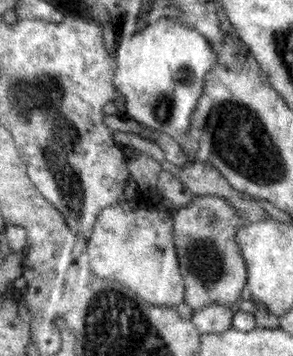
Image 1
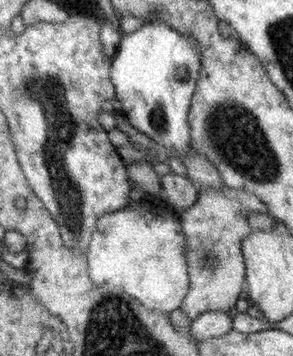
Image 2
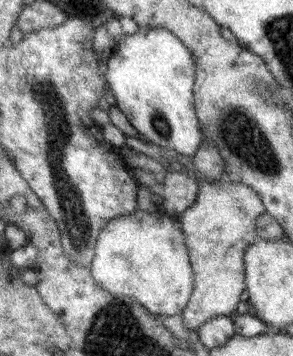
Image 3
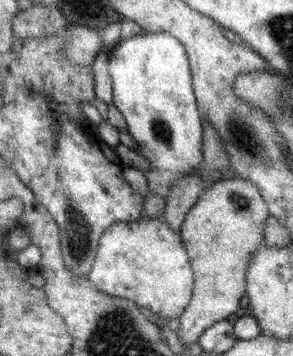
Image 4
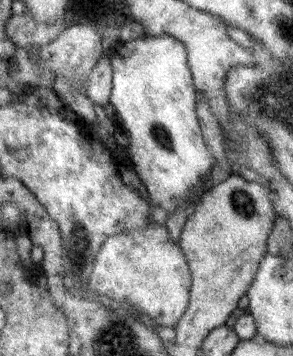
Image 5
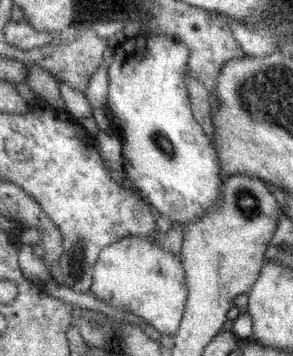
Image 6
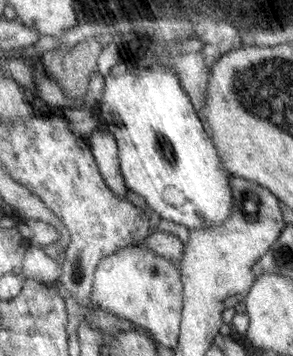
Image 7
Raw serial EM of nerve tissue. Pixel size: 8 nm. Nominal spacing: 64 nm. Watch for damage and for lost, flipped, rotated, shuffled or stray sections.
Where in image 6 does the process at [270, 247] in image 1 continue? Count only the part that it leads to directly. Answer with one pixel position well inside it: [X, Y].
[290, 308]

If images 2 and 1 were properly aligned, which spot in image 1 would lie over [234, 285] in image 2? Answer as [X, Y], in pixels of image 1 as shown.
[235, 286]

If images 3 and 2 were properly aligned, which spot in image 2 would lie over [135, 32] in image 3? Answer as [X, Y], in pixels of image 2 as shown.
[136, 32]

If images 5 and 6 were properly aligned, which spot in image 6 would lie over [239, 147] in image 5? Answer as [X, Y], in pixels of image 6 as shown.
[240, 147]

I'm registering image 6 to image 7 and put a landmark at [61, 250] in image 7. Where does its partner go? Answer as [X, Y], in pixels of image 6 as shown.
[58, 251]

